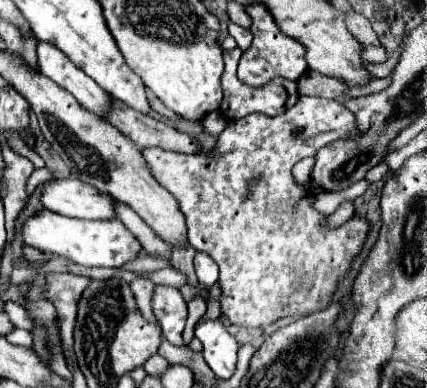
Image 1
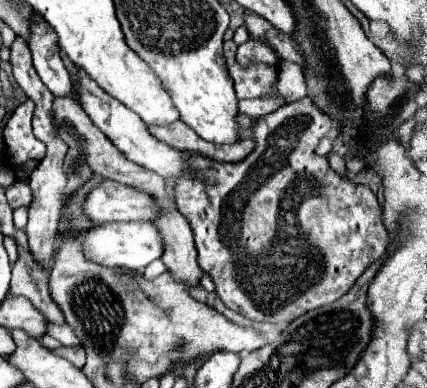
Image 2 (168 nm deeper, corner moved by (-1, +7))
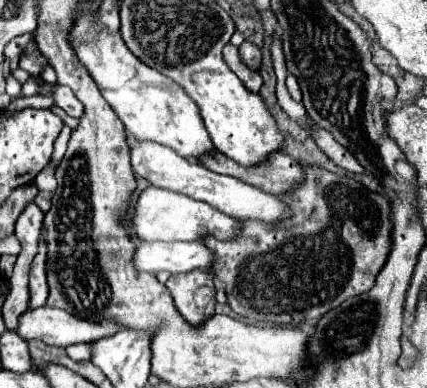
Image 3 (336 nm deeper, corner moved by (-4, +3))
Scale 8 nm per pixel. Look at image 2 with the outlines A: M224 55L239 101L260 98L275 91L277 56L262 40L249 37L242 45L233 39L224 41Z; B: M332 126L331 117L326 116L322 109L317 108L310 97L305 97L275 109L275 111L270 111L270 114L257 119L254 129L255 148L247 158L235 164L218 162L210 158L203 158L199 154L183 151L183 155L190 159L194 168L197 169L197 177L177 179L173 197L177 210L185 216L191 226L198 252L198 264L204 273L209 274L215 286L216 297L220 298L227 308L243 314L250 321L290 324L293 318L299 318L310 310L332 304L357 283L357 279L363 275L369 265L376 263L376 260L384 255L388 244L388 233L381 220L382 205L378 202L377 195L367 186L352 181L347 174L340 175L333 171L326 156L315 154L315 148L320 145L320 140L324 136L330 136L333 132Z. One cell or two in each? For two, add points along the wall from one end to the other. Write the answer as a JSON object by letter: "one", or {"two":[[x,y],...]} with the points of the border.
{"A":{"two":[[238,45],[235,53],[238,63],[246,65],[251,62],[263,62],[276,65]]},"B":"one"}

